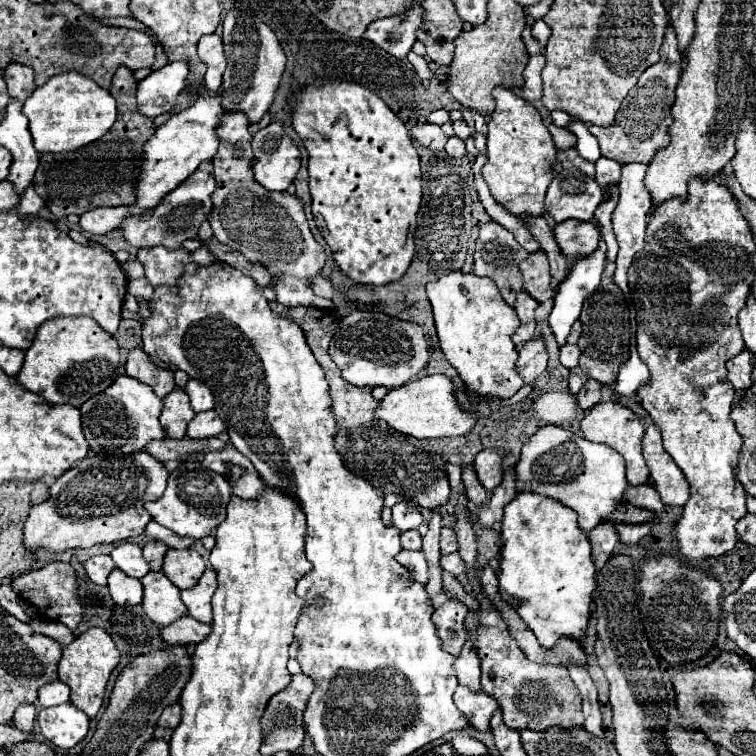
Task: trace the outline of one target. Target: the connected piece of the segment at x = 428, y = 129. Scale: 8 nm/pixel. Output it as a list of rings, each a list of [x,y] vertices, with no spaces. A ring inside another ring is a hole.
[[[434,123],[414,125],[414,127],[412,127],[412,135],[418,139],[420,145],[430,147],[430,149],[434,149],[434,151],[444,149],[446,139],[448,139],[448,135],[442,131],[442,127],[440,127],[440,125],[434,125]]]

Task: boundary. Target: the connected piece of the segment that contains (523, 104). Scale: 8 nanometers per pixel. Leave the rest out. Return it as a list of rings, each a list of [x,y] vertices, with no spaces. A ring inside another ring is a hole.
[[[496,87],[492,91],[494,99],[496,99],[496,109],[490,115],[488,121],[488,161],[482,167],[482,177],[486,181],[486,185],[490,187],[492,197],[506,207],[512,215],[542,215],[544,213],[544,195],[546,189],[550,185],[550,181],[554,179],[552,167],[556,163],[556,145],[552,141],[552,135],[548,131],[548,127],[544,125],[540,113],[522,97],[518,97],[512,89],[506,87]]]

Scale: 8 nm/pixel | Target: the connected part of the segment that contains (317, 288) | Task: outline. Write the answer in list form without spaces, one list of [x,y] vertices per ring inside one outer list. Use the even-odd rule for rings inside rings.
[[[318,275],[318,277],[312,279],[312,289],[314,289],[316,295],[320,295],[324,299],[332,299],[332,295],[334,295],[332,283],[326,277],[322,277],[322,275]]]

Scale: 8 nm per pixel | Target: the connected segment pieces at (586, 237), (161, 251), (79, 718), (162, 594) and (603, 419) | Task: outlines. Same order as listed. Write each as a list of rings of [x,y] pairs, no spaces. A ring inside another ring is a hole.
[[[562,221],[554,225],[554,235],[568,259],[592,253],[600,241],[600,231],[590,221]]]
[[[144,247],[138,249],[136,259],[144,265],[146,279],[152,287],[166,285],[176,287],[176,279],[184,273],[184,267],[192,261],[192,253],[186,249],[164,249],[164,247]]]
[[[62,703],[58,707],[42,709],[38,713],[38,725],[46,741],[56,747],[70,749],[86,737],[90,719],[72,703]]]
[[[150,571],[142,579],[144,585],[144,613],[160,627],[186,615],[186,607],[180,599],[180,589],[162,573]]]
[[[604,401],[594,405],[590,411],[586,411],[586,417],[580,423],[580,429],[588,441],[598,441],[598,443],[608,443],[612,449],[616,449],[624,461],[626,461],[626,477],[630,485],[642,485],[648,483],[648,467],[642,457],[642,447],[640,439],[644,435],[644,427],[638,419],[638,415],[628,409],[626,405],[618,401]]]

